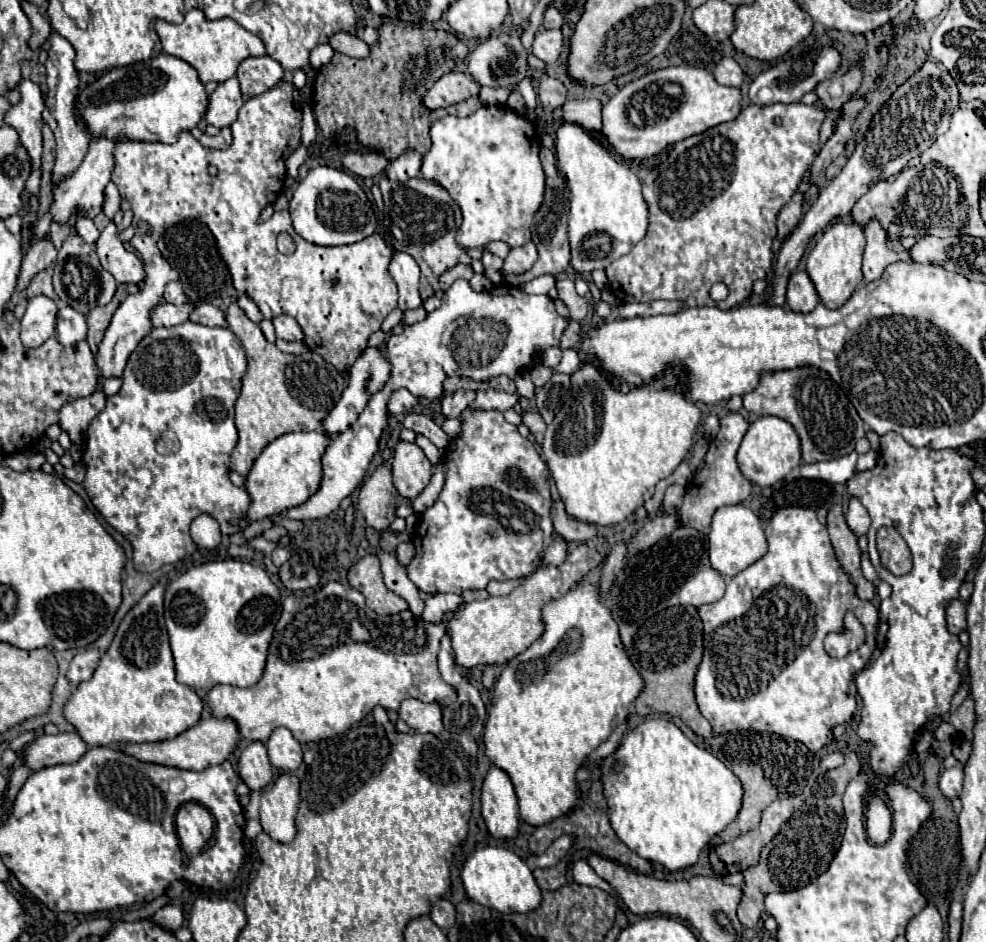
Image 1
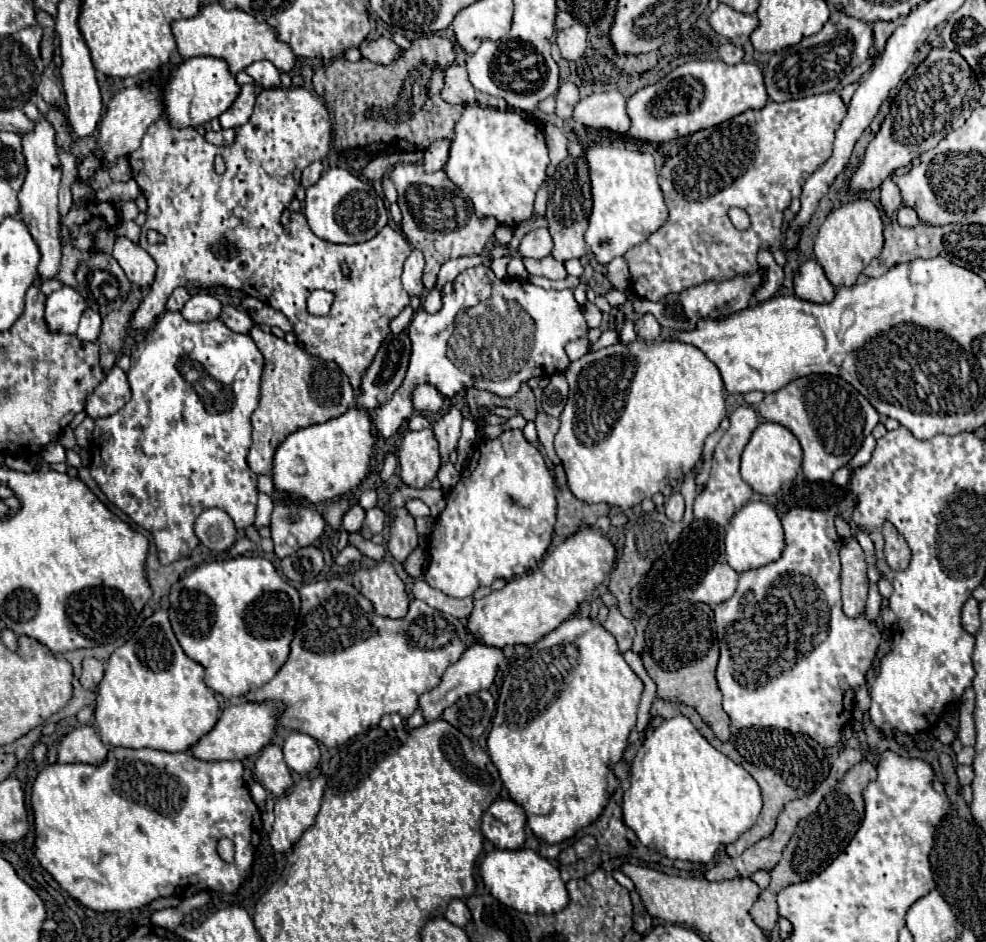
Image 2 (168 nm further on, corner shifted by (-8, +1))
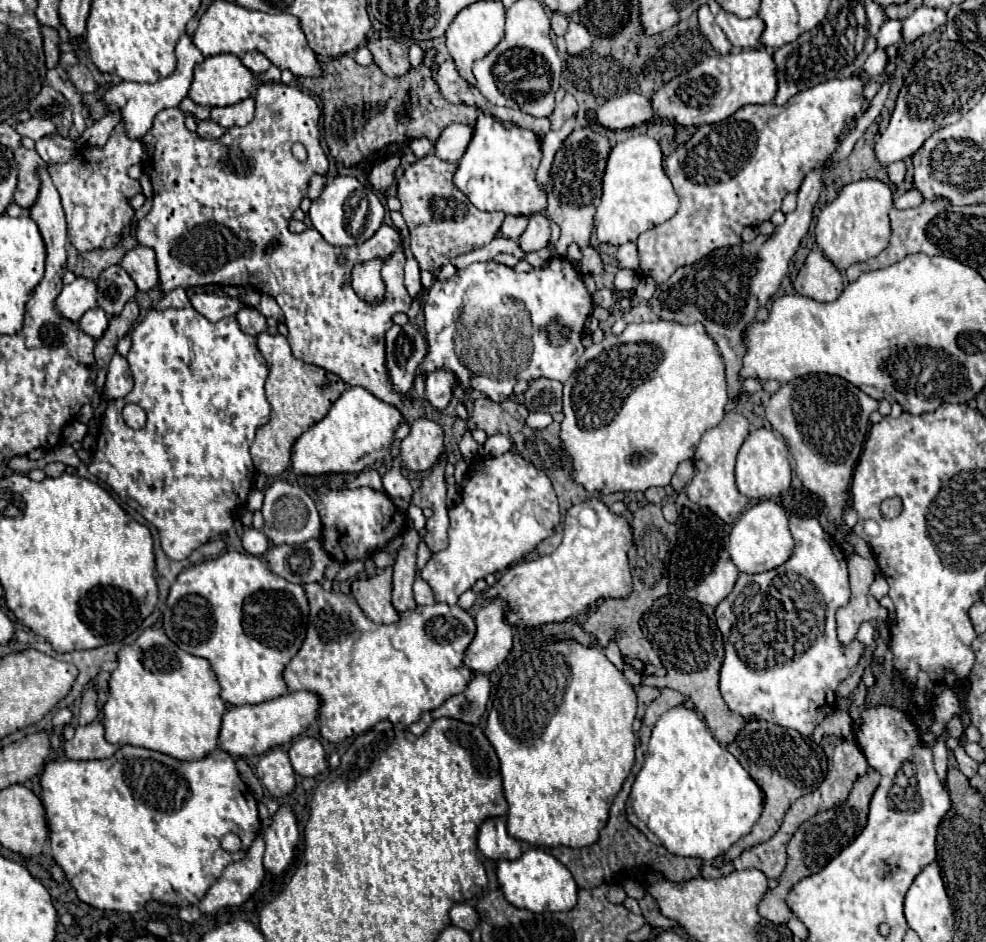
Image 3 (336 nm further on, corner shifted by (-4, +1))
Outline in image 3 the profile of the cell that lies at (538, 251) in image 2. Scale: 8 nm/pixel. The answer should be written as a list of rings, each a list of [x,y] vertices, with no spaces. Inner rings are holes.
[[[534,213],[528,221],[526,231],[520,235],[520,247],[524,253],[540,251],[550,239],[550,219],[544,213]]]

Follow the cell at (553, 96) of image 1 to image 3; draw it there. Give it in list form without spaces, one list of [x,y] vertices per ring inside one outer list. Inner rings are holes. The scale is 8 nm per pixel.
[[[566,93],[566,97],[556,105],[556,109],[554,109],[552,117],[550,117],[550,121],[552,121],[552,129],[558,131],[566,119],[570,119],[570,117],[576,115],[576,111],[578,111],[576,99],[574,99],[570,93]]]

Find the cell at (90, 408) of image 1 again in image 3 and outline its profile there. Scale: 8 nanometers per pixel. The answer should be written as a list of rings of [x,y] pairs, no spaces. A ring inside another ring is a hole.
[[[116,353],[110,361],[108,367],[108,377],[106,377],[106,387],[104,387],[104,397],[106,399],[120,399],[132,391],[132,373],[128,369],[126,357]]]

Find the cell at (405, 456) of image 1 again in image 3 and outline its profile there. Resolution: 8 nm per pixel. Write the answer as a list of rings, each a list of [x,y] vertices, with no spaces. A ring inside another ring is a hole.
[[[416,419],[410,423],[410,433],[402,439],[400,457],[402,463],[416,473],[428,471],[434,467],[438,457],[444,451],[444,431],[436,421],[430,419]]]

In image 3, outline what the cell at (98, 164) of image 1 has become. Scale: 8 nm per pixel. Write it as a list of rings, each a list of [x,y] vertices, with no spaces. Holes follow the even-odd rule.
[[[186,33],[180,37],[178,45],[176,45],[176,57],[178,57],[178,67],[176,71],[166,77],[160,79],[156,83],[132,83],[132,81],[122,81],[114,87],[110,87],[104,95],[104,101],[108,103],[110,111],[122,111],[122,123],[126,125],[126,133],[132,139],[144,137],[150,127],[152,127],[152,119],[158,111],[162,109],[170,109],[170,107],[178,107],[178,103],[188,95],[188,89],[192,85],[192,73],[194,67],[200,65],[204,61],[204,55],[200,53],[200,49],[196,49],[196,45],[192,43],[192,37]]]

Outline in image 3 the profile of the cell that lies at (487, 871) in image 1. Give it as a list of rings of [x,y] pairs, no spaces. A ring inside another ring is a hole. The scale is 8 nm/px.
[[[528,849],[516,861],[498,861],[498,883],[504,891],[504,897],[520,909],[528,909],[534,913],[542,911],[570,911],[576,907],[578,885],[572,873],[550,853],[544,849]],[[576,887],[576,891],[574,891]]]

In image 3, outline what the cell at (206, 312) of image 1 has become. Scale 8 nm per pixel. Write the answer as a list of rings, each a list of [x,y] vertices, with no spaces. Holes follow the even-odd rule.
[[[252,307],[240,309],[240,313],[236,317],[238,317],[238,323],[240,323],[240,329],[248,335],[260,335],[268,327],[266,317],[258,309],[252,309]]]

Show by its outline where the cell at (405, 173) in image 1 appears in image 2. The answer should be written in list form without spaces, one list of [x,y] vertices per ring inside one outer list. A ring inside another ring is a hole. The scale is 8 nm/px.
[[[446,139],[434,141],[434,143],[424,151],[424,157],[422,157],[424,171],[426,171],[426,173],[434,173],[434,171],[442,169],[444,163],[446,163],[446,159],[448,159],[448,149],[450,149],[450,141],[446,141]]]

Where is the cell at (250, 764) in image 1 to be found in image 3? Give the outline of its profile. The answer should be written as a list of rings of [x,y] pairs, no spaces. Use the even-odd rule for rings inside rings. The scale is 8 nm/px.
[[[280,747],[270,749],[260,757],[256,775],[274,799],[288,795],[296,785],[296,773],[292,769],[292,763],[288,761],[288,753]]]

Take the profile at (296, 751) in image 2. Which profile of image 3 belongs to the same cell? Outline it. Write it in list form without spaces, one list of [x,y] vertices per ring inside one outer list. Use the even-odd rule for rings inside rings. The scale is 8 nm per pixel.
[[[298,737],[292,741],[288,749],[292,767],[302,777],[316,777],[326,767],[326,753],[318,739],[314,737]]]

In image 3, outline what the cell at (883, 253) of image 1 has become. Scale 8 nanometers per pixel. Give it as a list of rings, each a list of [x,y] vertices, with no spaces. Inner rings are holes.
[[[896,161],[896,163],[888,165],[888,175],[890,175],[890,181],[894,185],[900,185],[904,181],[904,177],[906,177],[906,165],[904,165],[904,161]]]

